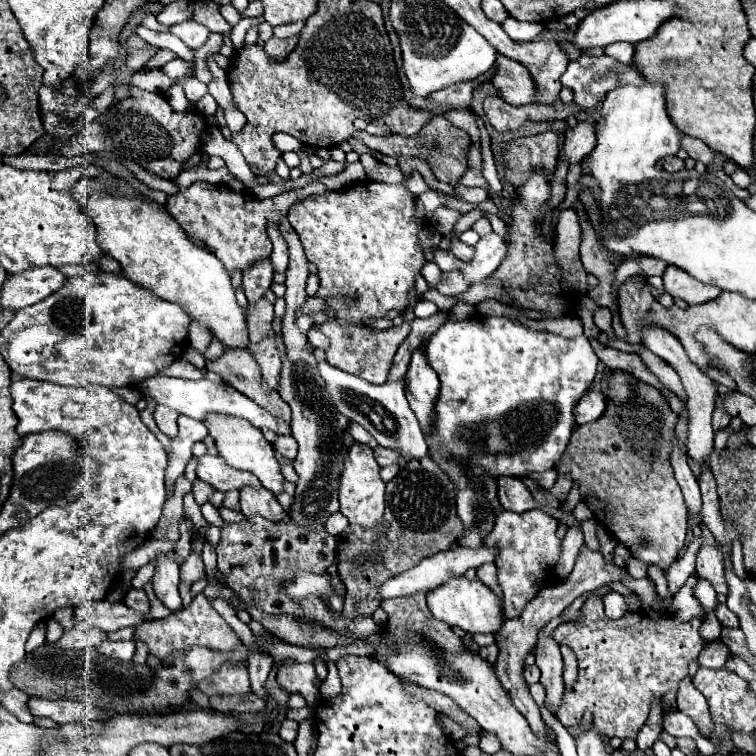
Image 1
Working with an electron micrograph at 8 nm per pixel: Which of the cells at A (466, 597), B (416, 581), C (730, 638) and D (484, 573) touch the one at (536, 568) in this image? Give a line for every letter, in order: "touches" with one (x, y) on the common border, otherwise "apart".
A: touches (501, 611)
B: touches (496, 550)
C: apart
D: touches (498, 582)

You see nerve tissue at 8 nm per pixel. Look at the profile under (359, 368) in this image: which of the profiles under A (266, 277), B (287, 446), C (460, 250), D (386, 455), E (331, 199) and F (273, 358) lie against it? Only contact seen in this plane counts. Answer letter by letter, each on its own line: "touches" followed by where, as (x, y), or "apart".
A: apart
B: apart
C: apart
D: apart
E: touches (409, 299)
F: apart

